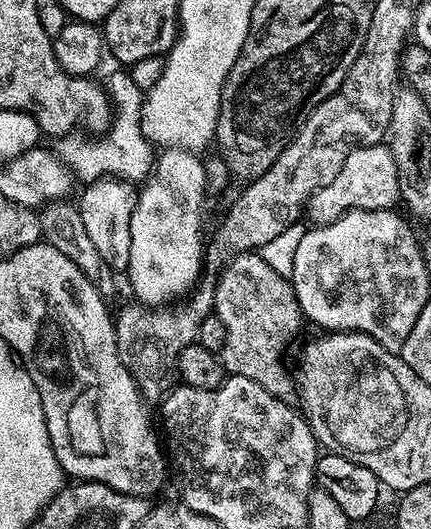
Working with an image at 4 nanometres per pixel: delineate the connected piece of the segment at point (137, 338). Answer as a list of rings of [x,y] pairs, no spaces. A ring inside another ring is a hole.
[[[206,277],[198,282],[197,288],[190,294],[187,300],[191,301],[184,300],[170,307],[152,307],[134,303],[135,305],[125,306],[114,318],[119,358],[133,375],[133,379],[142,389],[144,398],[148,402],[162,402],[167,390],[176,384],[175,364],[179,353],[185,351],[187,345],[196,344],[200,323],[213,313],[216,278]],[[183,303],[184,305],[179,305]]]

